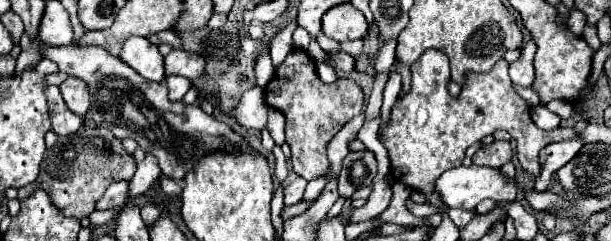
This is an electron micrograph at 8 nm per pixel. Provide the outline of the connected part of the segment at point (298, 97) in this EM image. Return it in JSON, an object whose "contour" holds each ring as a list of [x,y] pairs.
{"contour":[[[292,48],[286,56],[286,60],[282,64],[276,66],[274,78],[270,80],[270,84],[266,86],[266,104],[278,112],[284,114],[286,118],[286,144],[292,150],[292,168],[298,176],[302,176],[304,180],[314,180],[320,176],[326,176],[330,172],[330,162],[328,162],[328,142],[338,134],[338,130],[356,114],[362,112],[364,106],[364,98],[362,98],[362,88],[352,80],[352,78],[338,78],[332,84],[324,84],[318,74],[316,74],[316,64],[314,60],[308,56],[308,52]]]}

